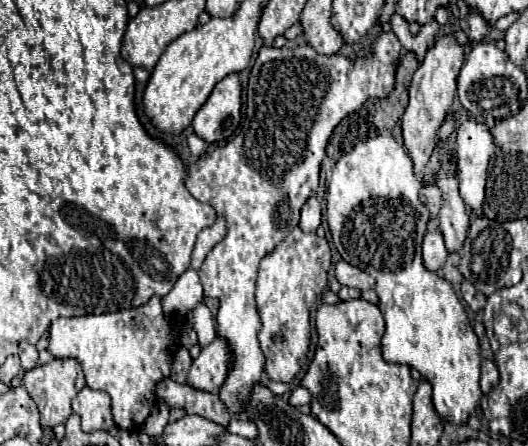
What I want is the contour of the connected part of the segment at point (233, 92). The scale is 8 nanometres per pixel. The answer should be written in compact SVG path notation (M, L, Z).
M231 73L221 79L209 99L193 117L195 133L207 141L221 145L229 141L241 121L241 83L239 75Z

